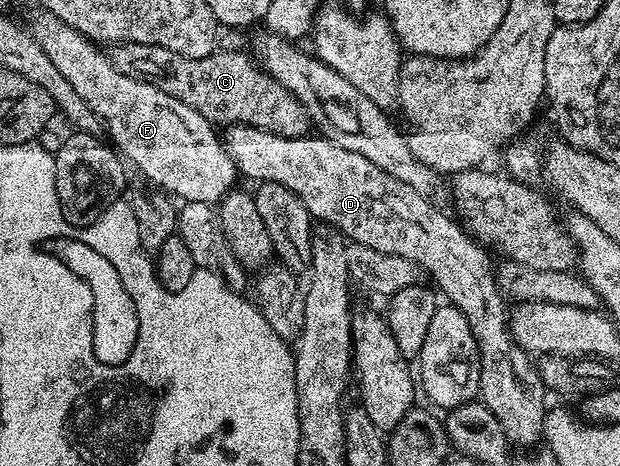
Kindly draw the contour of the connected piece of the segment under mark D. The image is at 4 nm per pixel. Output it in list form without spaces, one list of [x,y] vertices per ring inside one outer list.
[[[230,125],[223,130],[222,144],[230,159],[236,164],[236,172],[241,178],[249,177],[252,183],[266,181],[278,183],[294,191],[294,195],[302,199],[306,211],[313,219],[337,229],[349,242],[374,247],[374,251],[382,251],[386,255],[398,255],[402,259],[410,259],[427,276],[429,273],[436,280],[435,288],[441,294],[444,292],[448,296],[445,297],[447,304],[462,311],[462,315],[466,315],[466,323],[470,323],[470,331],[474,331],[474,343],[478,343],[480,352],[478,397],[490,411],[490,415],[494,415],[494,419],[498,419],[498,423],[502,425],[509,446],[532,447],[541,440],[544,432],[546,390],[540,381],[540,371],[534,364],[533,358],[525,349],[518,347],[508,329],[510,309],[509,306],[504,306],[506,297],[502,292],[501,282],[492,274],[492,261],[488,258],[489,250],[481,242],[465,232],[455,220],[452,222],[442,210],[435,209],[432,206],[435,204],[429,198],[418,195],[414,187],[398,183],[394,175],[386,175],[386,171],[374,167],[370,159],[354,155],[354,151],[346,151],[335,145],[333,141],[328,141],[319,135],[283,137],[274,135],[270,131],[262,131],[258,127]]]

